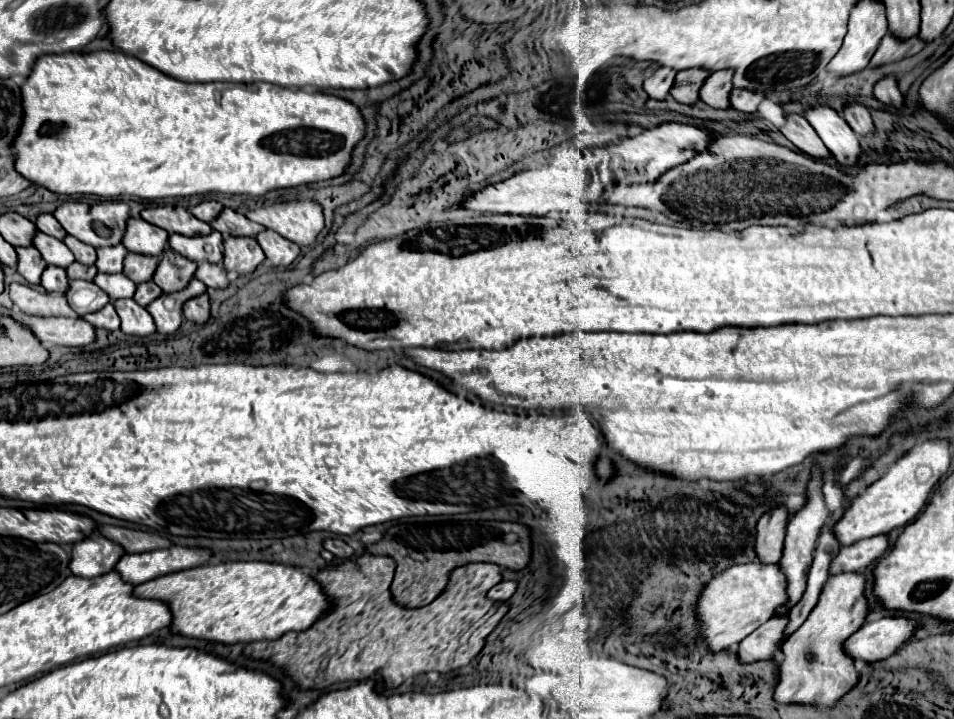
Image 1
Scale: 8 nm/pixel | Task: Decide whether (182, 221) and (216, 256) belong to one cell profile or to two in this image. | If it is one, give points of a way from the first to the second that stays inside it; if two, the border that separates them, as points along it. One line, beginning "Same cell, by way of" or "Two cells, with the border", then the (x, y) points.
Two cells, with the border (170, 235), (177, 233), (178, 235), (185, 235), (188, 237), (204, 236), (209, 235), (213, 230)

